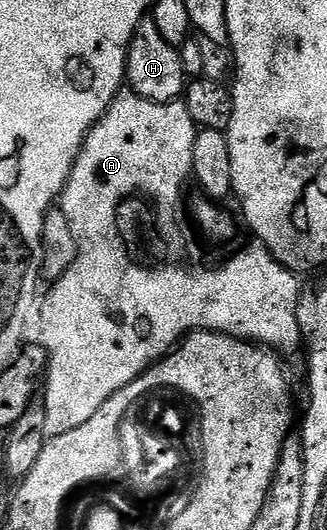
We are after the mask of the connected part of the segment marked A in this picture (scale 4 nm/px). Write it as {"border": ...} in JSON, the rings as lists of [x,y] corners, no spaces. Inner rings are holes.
{"border":[[[122,94],[110,103],[110,109],[90,129],[80,154],[74,159],[70,177],[62,188],[60,207],[64,218],[68,218],[72,238],[76,238],[78,256],[72,262],[72,266],[68,266],[64,275],[49,285],[50,293],[46,297],[45,295],[41,297],[42,313],[38,316],[38,324],[42,327],[40,343],[46,349],[48,357],[44,377],[44,397],[47,414],[46,430],[50,436],[68,434],[68,430],[84,426],[84,422],[88,422],[88,418],[92,418],[92,414],[96,414],[96,410],[100,410],[100,406],[104,406],[104,402],[108,402],[108,398],[116,394],[116,390],[124,390],[128,382],[140,378],[158,361],[169,356],[179,341],[189,336],[191,332],[221,332],[223,336],[234,336],[238,340],[249,340],[251,344],[269,346],[279,353],[294,352],[298,344],[300,348],[303,343],[304,337],[298,325],[299,277],[284,267],[261,242],[253,242],[254,244],[248,245],[247,248],[240,249],[227,264],[222,264],[219,268],[205,268],[202,264],[193,264],[190,261],[190,252],[186,249],[186,236],[182,233],[182,191],[185,190],[186,183],[190,184],[192,180],[192,150],[199,131],[192,114],[188,114],[185,103],[161,104],[133,94]]]}

